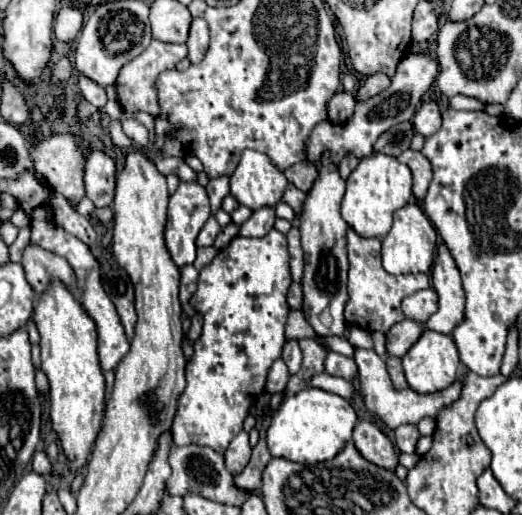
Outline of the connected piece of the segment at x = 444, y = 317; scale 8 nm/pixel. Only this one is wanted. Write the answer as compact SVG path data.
M439 244L437 258L431 270L433 290L439 296L437 312L427 320L429 330L451 334L451 330L463 320L463 288L459 268L445 244Z

